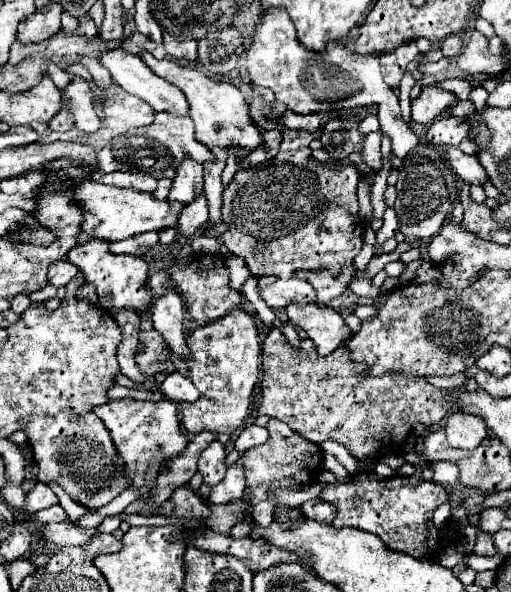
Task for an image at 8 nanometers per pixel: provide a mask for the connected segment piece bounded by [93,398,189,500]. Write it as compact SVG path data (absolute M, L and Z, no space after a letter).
M123 398L123 400L107 402L103 406L95 406L93 412L103 420L119 456L125 462L129 486L139 492L139 500L149 498L151 490L157 484L157 476L161 474L161 468L165 468L171 458L181 456L189 444L189 436L179 426L175 402L171 400L141 402L141 400Z

